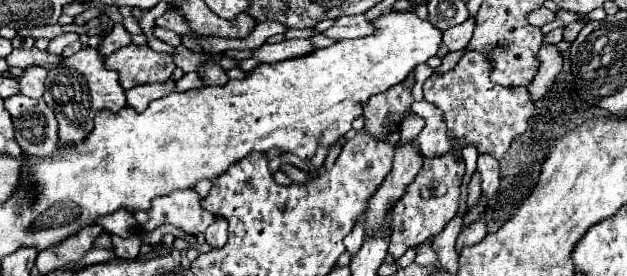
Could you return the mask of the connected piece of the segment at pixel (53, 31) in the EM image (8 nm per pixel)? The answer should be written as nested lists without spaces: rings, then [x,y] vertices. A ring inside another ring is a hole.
[[[59,23],[47,26],[40,26],[37,28],[22,28],[17,30],[18,37],[33,37],[53,39],[61,34],[75,32],[78,35],[85,34],[88,30],[87,26],[76,26],[75,24],[68,24],[61,26]]]

